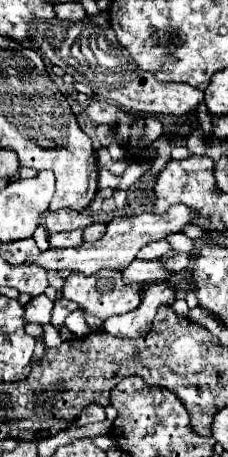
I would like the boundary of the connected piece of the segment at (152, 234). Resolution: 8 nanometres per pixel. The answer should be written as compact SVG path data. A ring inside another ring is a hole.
M173 205L165 215L157 213L141 213L141 215L131 215L131 217L115 217L113 221L107 223L107 233L93 243L83 243L79 247L69 247L69 249L47 249L45 255L39 255L35 261L25 261L25 265L41 265L47 271L79 271L83 275L93 275L101 269L121 269L127 267L129 261L137 257L137 251L151 241L165 239L171 233L179 233L183 225L191 223L191 211L185 205Z

